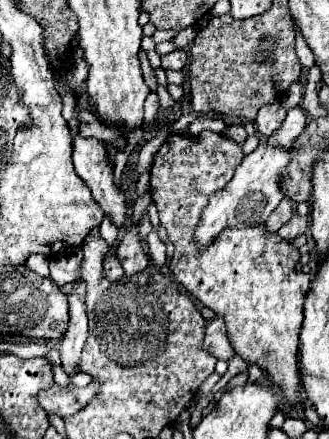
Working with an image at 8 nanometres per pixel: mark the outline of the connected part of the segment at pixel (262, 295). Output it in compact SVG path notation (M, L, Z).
M203 131L191 139L171 133L153 159L149 193L159 209L161 225L175 245L171 257L173 277L201 305L225 317L227 335L235 353L247 363L259 365L281 387L291 409L305 399L301 393L297 347L303 323L303 299L311 283L309 275L295 273L301 257L299 251L289 241L281 241L277 233L267 235L265 225L225 229L203 251L193 241L193 231L209 197L231 181L241 159L241 147L219 133Z

